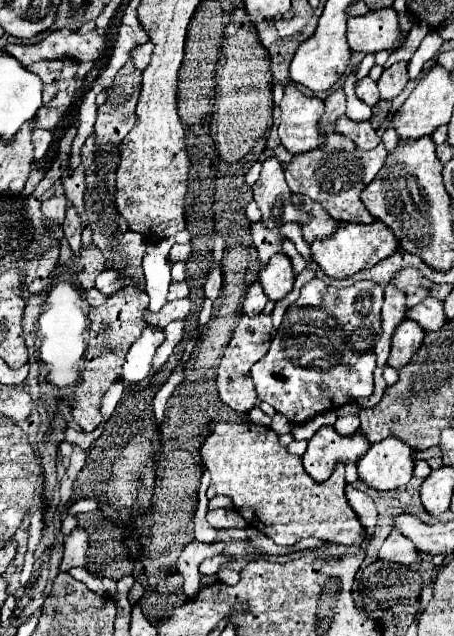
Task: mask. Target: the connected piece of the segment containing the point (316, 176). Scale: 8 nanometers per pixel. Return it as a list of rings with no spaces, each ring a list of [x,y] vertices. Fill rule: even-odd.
[[[337,90],[325,100],[325,112],[319,120],[319,126],[323,126],[323,136],[325,136],[323,148],[293,156],[289,166],[285,168],[285,178],[293,194],[305,194],[313,202],[319,202],[321,206],[325,206],[323,210],[327,210],[333,220],[371,224],[375,218],[369,214],[359,194],[377,176],[377,172],[381,170],[387,158],[387,152],[383,144],[379,144],[375,150],[369,152],[355,150],[355,144],[349,138],[335,132],[335,122],[343,114],[345,114],[345,94],[343,90]]]

